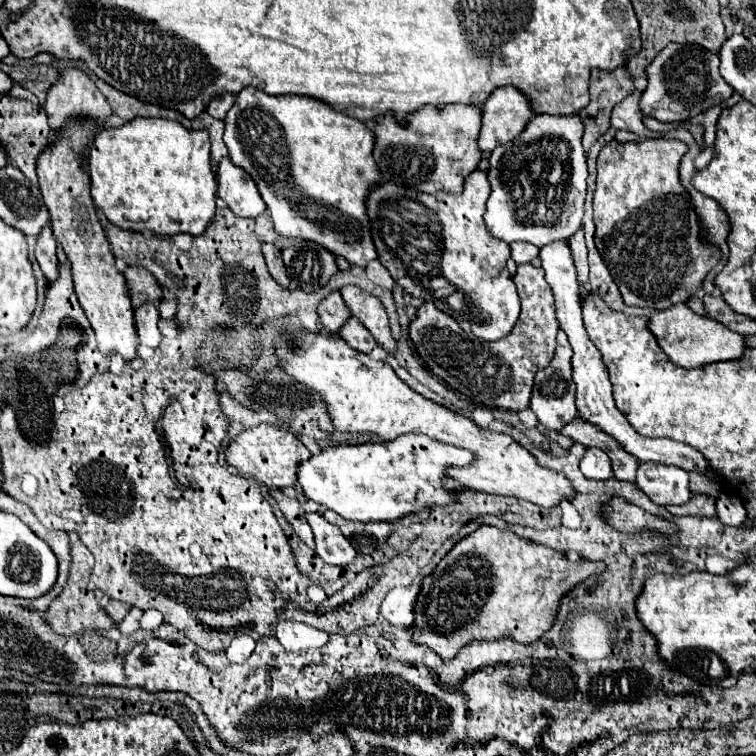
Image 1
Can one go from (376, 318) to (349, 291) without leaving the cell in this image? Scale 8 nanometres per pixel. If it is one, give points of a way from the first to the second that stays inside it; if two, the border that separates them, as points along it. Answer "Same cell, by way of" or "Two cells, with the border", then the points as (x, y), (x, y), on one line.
Same cell, by way of (362, 306)

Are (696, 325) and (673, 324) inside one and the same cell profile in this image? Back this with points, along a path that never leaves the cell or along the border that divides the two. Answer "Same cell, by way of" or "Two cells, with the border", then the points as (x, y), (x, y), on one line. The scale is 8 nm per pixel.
Same cell, by way of (684, 323)

